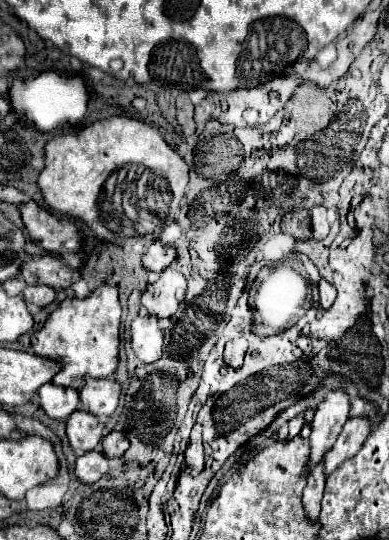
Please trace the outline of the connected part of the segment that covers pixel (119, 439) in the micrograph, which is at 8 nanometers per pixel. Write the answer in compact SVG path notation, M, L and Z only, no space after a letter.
M109 432L105 438L103 438L103 454L107 458L119 458L123 456L123 452L129 448L129 440L123 432Z

